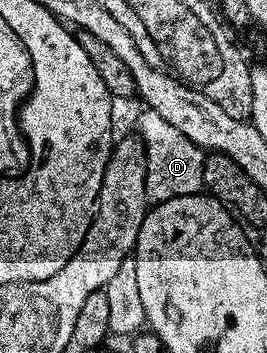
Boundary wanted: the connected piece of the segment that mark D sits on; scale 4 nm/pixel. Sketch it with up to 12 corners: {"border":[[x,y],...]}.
{"border":[[144,109],[148,203],[203,190],[204,151]]}

